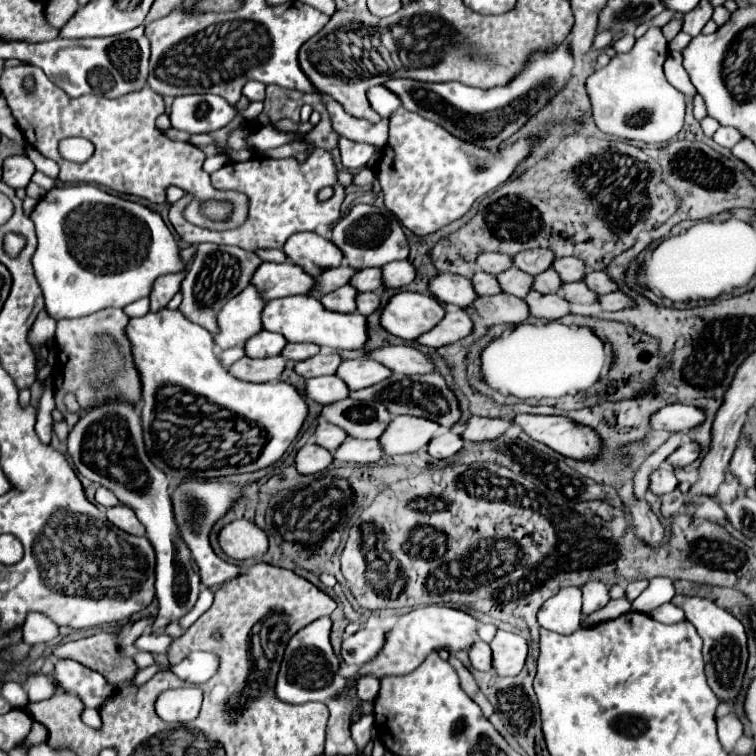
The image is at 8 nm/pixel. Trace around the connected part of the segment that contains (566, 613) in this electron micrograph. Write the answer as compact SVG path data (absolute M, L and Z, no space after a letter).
M575 586L561 588L537 612L543 628L569 636L581 626L581 592Z

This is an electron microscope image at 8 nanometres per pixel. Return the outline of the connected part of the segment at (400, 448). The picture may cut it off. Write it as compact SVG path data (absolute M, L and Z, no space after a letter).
M395 416L387 432L379 438L379 442L383 442L383 450L389 456L409 454L427 448L429 440L439 432L439 428L439 424L427 418Z

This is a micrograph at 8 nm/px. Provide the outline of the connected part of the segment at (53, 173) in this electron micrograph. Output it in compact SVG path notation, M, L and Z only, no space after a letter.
M27 146L27 148L25 148L25 152L29 154L31 162L35 164L35 168L37 168L39 172L47 174L49 178L57 178L57 174L59 174L59 166L57 166L57 162L55 162L55 160L45 158L45 156L43 156L43 154L39 154L33 146Z

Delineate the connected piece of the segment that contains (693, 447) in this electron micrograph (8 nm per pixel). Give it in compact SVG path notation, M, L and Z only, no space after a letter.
M687 442L683 446L679 446L669 458L667 458L667 464L669 466L689 466L691 462L697 460L697 456L701 454L701 446L697 442Z

